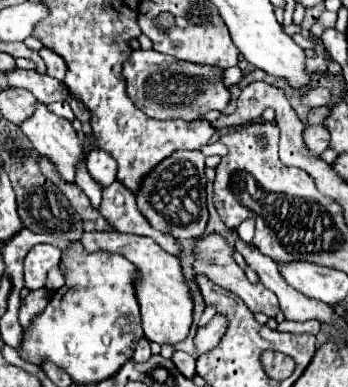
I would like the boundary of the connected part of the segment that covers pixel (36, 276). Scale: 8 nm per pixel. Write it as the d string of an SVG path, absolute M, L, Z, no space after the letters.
M37 244L25 256L25 288L37 290L45 286L47 272L61 260L61 250L51 244Z

